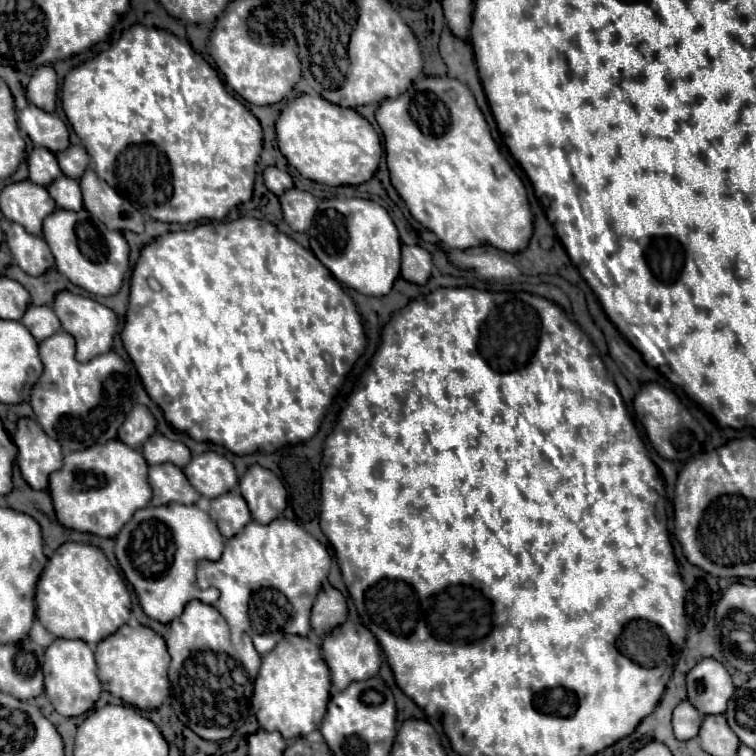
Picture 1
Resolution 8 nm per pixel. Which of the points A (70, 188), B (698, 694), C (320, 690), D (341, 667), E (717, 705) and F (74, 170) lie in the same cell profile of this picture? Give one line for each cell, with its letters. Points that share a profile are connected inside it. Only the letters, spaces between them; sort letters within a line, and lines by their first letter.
A
B E
C
D
F

